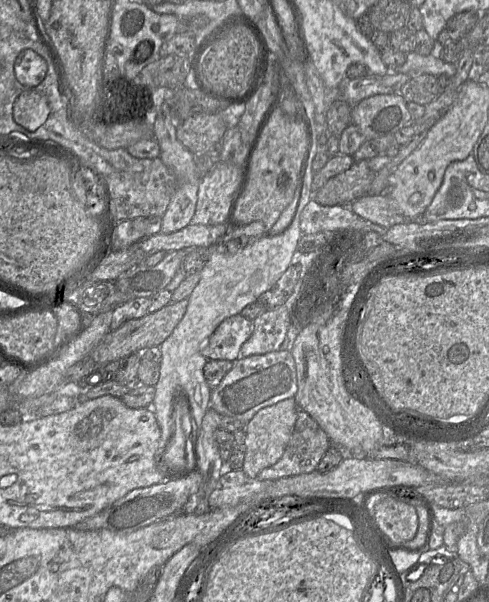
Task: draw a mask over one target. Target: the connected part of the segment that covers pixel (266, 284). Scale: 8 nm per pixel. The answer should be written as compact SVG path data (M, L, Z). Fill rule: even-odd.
M308 154L307 159L306 159L306 168L303 170L303 167L302 167L302 188L301 188L298 207L296 209L296 214L295 214L294 219L292 220L291 224L289 225L289 227L283 233L281 233L279 235L270 235L267 232L265 235L257 238L252 243L248 243L248 245L246 245L244 248L242 248L239 252L237 252L235 254L221 252L217 249L217 245L211 245L208 247L210 250L210 258L209 258L208 262L205 264L204 268L200 272L200 281L199 281L198 285L194 288L193 292L191 293L190 297L188 298L189 302L188 302L188 307L187 307L186 313L185 313L184 317L182 318L182 320L179 322L179 324L175 327L175 329L173 330L171 335L159 346L161 353L162 353L162 362L161 362L160 378L155 386L156 392L155 392L154 401L152 403L152 409L156 415L156 419L157 419L157 422L158 422L160 430L161 430L161 437L160 437L159 444L158 444L157 458L156 458L155 463L157 462L158 458L162 454L163 449L164 449L167 441L170 439L170 432L171 432L172 427L174 426L173 425L173 423L174 423L174 421L173 421L174 399L178 394L184 394L188 398L188 401L189 401L191 414L192 414L191 436L193 438L193 441L195 442L195 453L196 453L198 429L200 429L200 427L201 427L201 423L202 423L203 417L205 416L205 413L210 408L210 399L211 399L211 394L212 394L212 389L208 385L208 383L205 379L204 373L203 373L204 366L207 363L208 359L201 354L200 346L203 342L205 342L211 336L211 334L216 330L216 328L226 318L240 314L241 311L247 305L256 302L261 294L263 294L264 292L269 290L271 287L273 287L275 285L275 283L279 280L279 278L282 276L282 274L290 266L292 258L297 250L298 242L299 242L300 238L304 235L302 230L300 229L300 226L299 226L301 212L304 209L304 207L307 205L307 203L311 199L314 199L314 193L312 192L312 180L313 180L313 176L314 176L314 171L312 169L312 162L313 161L310 161L310 155Z

